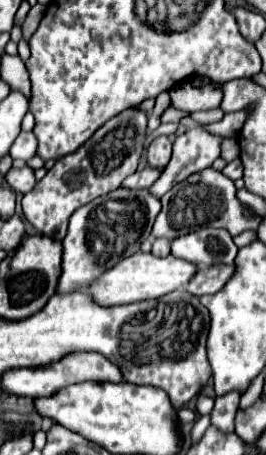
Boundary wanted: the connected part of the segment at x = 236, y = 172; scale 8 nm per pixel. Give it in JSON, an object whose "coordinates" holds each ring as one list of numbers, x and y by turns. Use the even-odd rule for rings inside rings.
{"coordinates":[[237,157,237,159,233,159,231,163,227,163,227,167,225,167,221,173,227,175,229,179,233,179,233,181,241,179,241,177,243,177,243,163,241,163,241,159]]}

